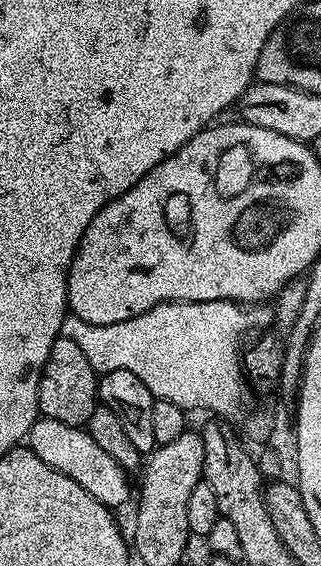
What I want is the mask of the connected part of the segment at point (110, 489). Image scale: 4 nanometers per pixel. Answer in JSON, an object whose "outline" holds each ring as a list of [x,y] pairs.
{"outline":[[[40,416],[32,423],[26,445],[34,452],[34,456],[38,456],[38,460],[50,464],[54,472],[70,476],[74,484],[86,488],[86,492],[90,492],[94,500],[98,500],[106,507],[124,506],[131,494],[133,497],[133,487],[132,490],[128,487],[129,471],[123,470],[103,448],[98,448],[94,436],[90,436],[84,426],[62,424],[62,420]]]}

